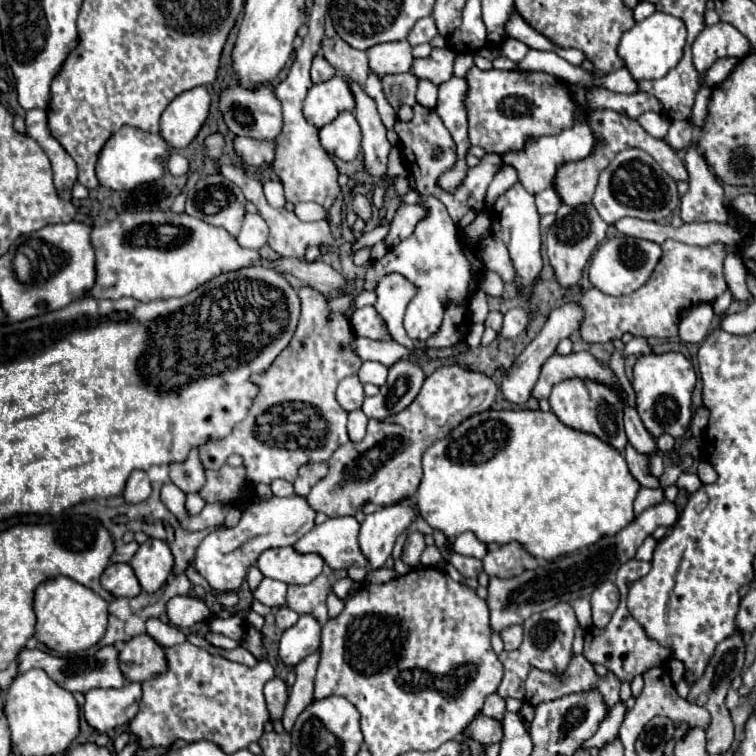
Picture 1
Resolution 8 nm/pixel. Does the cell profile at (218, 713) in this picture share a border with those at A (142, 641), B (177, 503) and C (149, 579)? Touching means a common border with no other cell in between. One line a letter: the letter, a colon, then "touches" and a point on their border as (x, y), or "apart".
A: touches (161, 670)
B: apart
C: apart

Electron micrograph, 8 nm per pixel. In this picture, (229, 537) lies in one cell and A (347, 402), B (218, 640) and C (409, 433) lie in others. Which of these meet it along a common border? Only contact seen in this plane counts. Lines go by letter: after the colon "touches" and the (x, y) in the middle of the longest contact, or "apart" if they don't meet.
A: apart
B: apart
C: touches (311, 505)

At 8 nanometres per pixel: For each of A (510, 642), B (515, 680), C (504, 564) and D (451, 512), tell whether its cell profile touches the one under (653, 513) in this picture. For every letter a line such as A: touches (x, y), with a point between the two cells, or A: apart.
A: touches (510, 625)
B: touches (546, 609)
C: touches (514, 575)
D: touches (592, 543)

